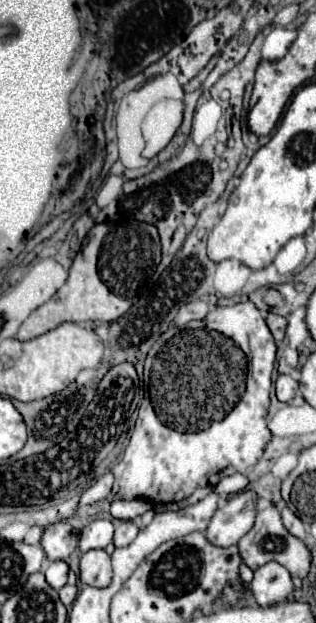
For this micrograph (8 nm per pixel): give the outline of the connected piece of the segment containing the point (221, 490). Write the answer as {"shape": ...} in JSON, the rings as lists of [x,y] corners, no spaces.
{"shape":[[[235,473],[231,477],[225,477],[223,481],[219,481],[219,485],[215,487],[215,491],[219,495],[235,495],[235,493],[241,493],[243,489],[247,489],[247,477],[241,475],[241,473]]]}

